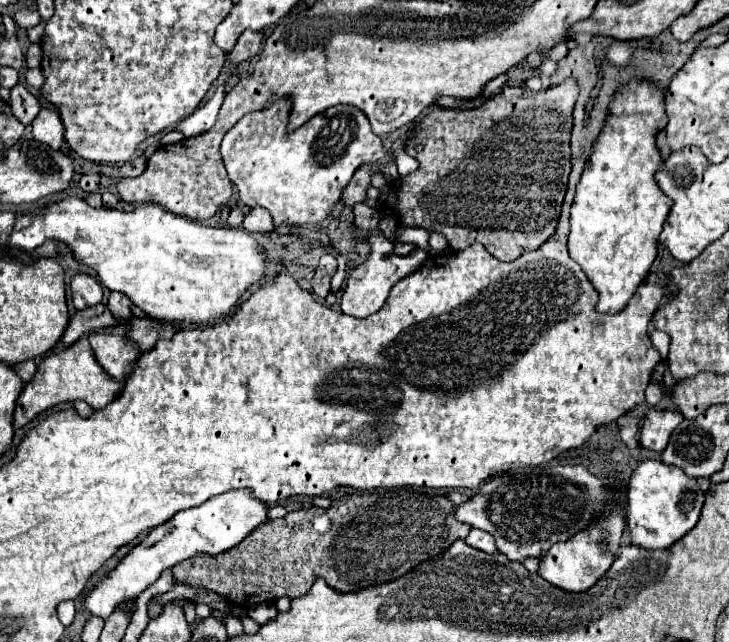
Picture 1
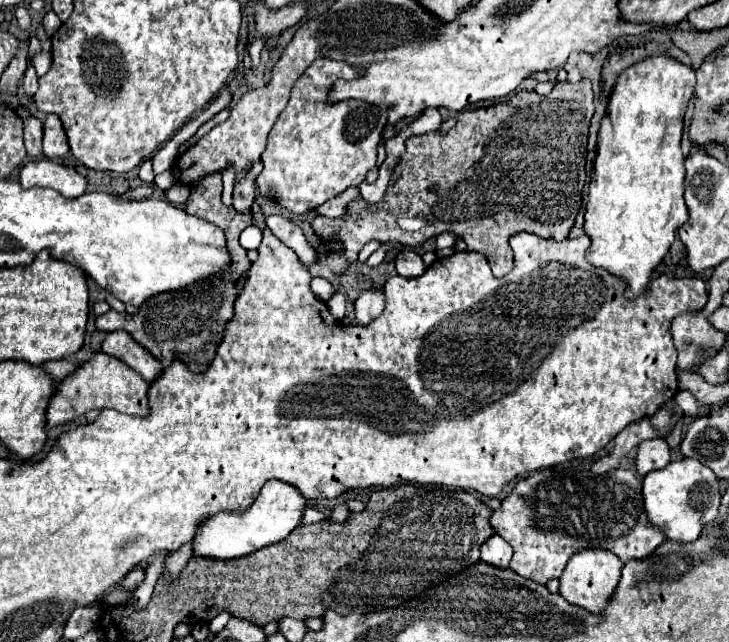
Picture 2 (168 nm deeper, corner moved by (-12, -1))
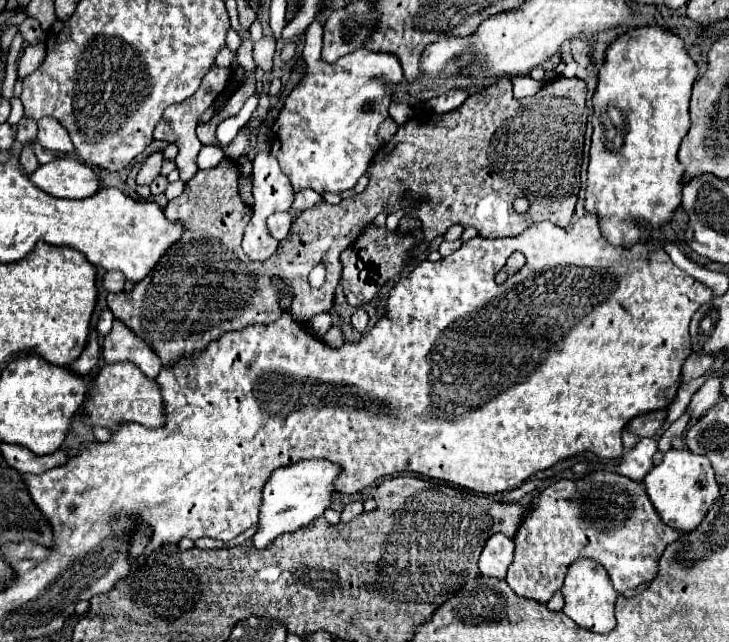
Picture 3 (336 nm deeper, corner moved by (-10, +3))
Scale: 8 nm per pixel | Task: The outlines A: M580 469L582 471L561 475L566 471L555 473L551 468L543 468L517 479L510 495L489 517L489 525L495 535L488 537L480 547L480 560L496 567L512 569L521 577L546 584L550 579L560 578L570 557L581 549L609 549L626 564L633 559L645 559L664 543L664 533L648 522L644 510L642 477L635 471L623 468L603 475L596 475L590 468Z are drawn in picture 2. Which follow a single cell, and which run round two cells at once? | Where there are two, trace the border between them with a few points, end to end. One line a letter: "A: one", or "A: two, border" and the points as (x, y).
A: two, border (495, 534), (499, 534), (511, 546), (512, 554), (508, 564), (509, 567)

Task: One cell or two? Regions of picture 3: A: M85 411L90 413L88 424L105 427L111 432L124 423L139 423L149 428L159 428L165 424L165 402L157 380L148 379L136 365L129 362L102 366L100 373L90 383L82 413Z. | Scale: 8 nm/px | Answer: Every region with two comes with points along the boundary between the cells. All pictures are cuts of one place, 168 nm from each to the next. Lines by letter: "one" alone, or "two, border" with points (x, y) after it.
A: one

